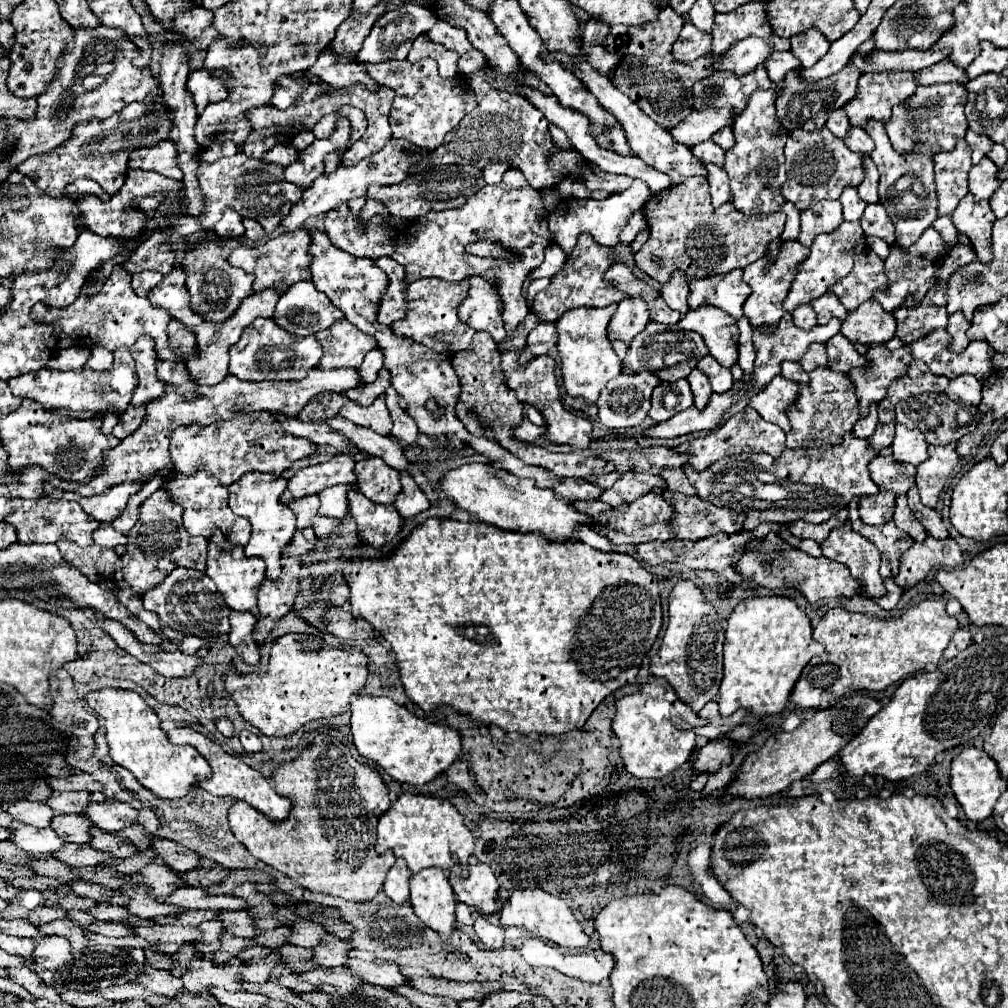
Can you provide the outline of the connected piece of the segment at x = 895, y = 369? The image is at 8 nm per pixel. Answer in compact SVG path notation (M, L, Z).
M874 344L868 348L866 358L870 358L870 364L864 370L852 370L848 374L854 384L892 384L904 376L912 360L912 352L910 346L888 350L884 344Z

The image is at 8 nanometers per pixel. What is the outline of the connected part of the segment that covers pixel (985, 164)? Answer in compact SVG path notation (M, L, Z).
M982 158L980 164L972 166L970 174L968 174L968 186L970 192L974 194L974 200L990 200L990 196L998 190L1000 180L996 178L998 168L994 166L994 162L990 158Z

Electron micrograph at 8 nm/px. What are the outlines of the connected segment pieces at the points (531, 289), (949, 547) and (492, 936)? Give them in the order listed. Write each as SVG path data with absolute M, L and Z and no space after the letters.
M550 278L532 280L532 282L528 284L528 288L526 288L526 296L528 296L528 302L532 302L532 298L534 298L534 296L536 296L540 290L544 290L548 284L550 284Z
M926 538L924 544L914 544L902 554L900 572L894 578L900 588L912 588L926 578L932 568L956 568L964 562L956 540L934 540Z
M486 916L476 918L474 932L490 950L498 950L504 946L504 928L498 924L492 924Z

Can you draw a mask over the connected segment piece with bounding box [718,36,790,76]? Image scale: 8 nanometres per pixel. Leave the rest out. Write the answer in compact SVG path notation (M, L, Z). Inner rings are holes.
M780 36L770 38L746 38L734 44L730 52L724 54L724 58L718 62L718 70L730 70L738 76L744 76L752 72L756 66L764 64L764 60L776 52L776 50L790 50L790 38L782 40Z

